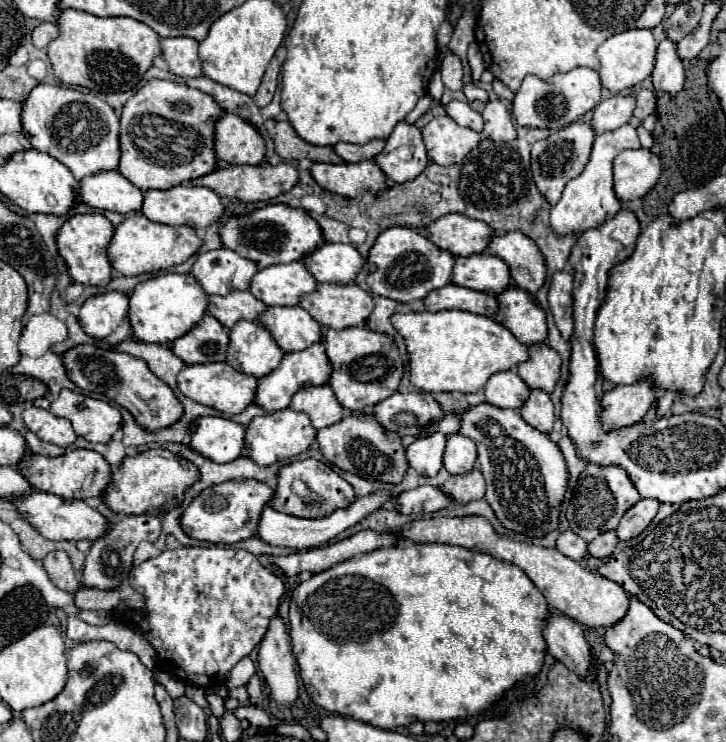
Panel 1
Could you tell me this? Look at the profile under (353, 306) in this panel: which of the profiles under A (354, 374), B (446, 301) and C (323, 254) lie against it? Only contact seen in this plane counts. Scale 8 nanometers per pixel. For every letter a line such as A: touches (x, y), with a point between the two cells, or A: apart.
A: touches (345, 327)
B: apart
C: touches (336, 284)

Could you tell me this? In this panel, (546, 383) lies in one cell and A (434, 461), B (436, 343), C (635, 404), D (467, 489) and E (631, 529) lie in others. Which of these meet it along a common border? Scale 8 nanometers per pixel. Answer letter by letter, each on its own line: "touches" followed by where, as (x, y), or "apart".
A: apart
B: touches (524, 361)
C: apart
D: apart
E: apart

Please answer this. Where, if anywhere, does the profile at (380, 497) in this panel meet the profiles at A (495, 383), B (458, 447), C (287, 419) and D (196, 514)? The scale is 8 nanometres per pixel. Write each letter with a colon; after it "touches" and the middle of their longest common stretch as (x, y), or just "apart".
A: apart
B: apart
C: apart
D: touches (258, 520)

